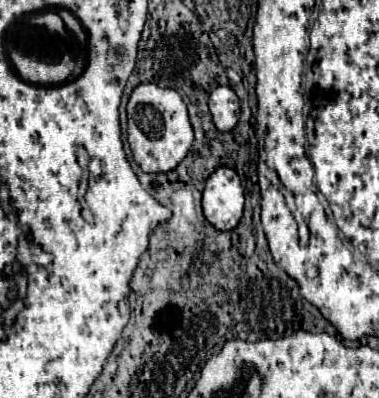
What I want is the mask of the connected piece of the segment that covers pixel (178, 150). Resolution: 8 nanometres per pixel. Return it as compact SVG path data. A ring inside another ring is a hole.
M142 83L132 91L128 101L128 143L132 147L136 163L144 173L172 171L186 157L194 141L186 111L186 103L174 89Z

